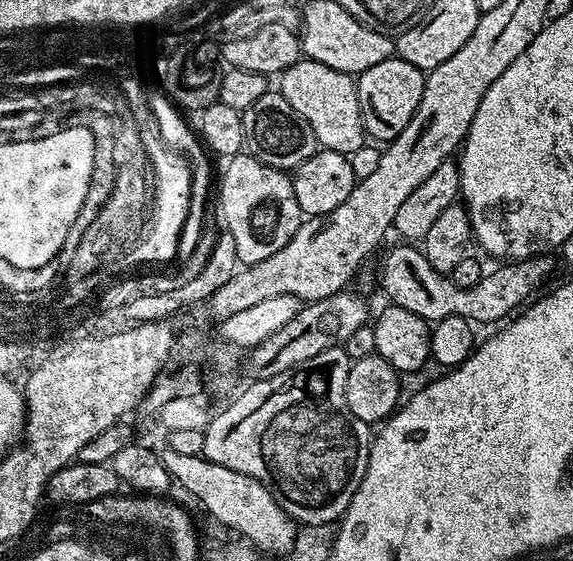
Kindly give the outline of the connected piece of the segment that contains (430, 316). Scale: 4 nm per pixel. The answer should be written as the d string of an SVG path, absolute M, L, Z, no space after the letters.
M402 246L406 247L394 247L382 259L382 291L393 306L408 309L408 313L416 313L416 317L431 325L439 323L444 317L464 317L474 325L501 324L527 302L530 291L548 282L554 271L555 256L543 253L530 259L503 262L495 271L487 270L476 285L461 287L453 283L449 275L441 275L432 269L432 265L428 265L428 257L424 257L417 246Z

